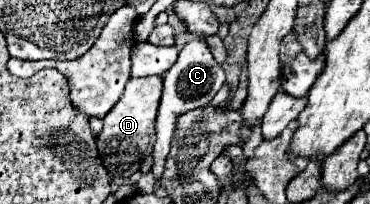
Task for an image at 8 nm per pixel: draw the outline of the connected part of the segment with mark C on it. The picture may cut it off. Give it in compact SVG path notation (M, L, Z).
M204 38L190 40L180 50L178 62L164 74L164 94L162 94L162 102L160 102L160 110L158 110L158 118L156 118L156 144L154 144L154 152L152 152L152 158L154 158L152 174L154 174L156 182L162 178L166 156L170 150L170 140L176 130L178 116L182 116L188 110L208 106L212 102L212 98L216 96L216 92L222 88L222 84L224 84L224 70L214 60L206 40Z

